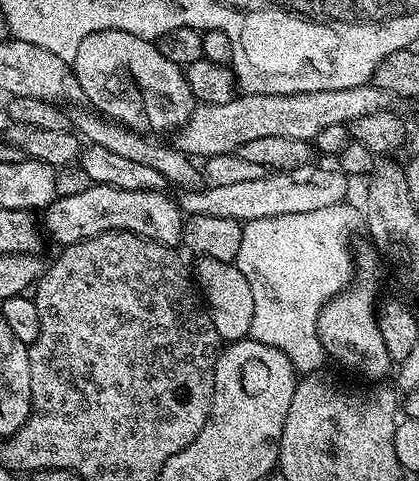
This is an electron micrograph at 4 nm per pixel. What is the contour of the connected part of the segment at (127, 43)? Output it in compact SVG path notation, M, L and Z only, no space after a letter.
M101 31L100 33L88 33L88 37L84 37L84 41L80 41L80 49L76 49L76 57L74 58L72 66L74 68L76 81L80 81L80 89L82 90L85 102L89 104L93 110L104 115L106 119L121 121L128 128L146 129L142 127L151 127L151 129L155 131L155 133L153 133L155 136L162 137L162 134L164 134L165 131L170 133L179 127L183 127L195 109L196 100L192 93L192 89L188 89L185 70L176 66L172 61L168 61L168 57L164 57L164 53L160 53L157 42L141 39L140 37L132 37L132 33L128 33L127 31Z

